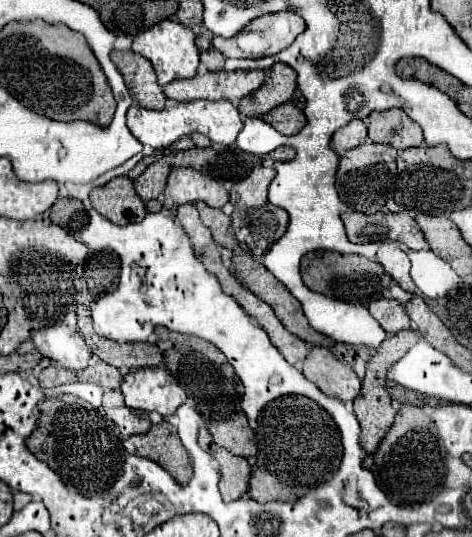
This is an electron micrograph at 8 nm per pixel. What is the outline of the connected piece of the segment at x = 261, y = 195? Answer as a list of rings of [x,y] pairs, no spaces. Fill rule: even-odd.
[[[255,167],[247,179],[235,183],[235,187],[231,189],[231,203],[235,207],[231,215],[231,227],[237,243],[245,247],[253,257],[261,257],[265,251],[269,251],[269,247],[285,235],[289,225],[289,215],[281,207],[269,205],[267,187],[273,181],[273,177],[275,177],[275,169]]]

